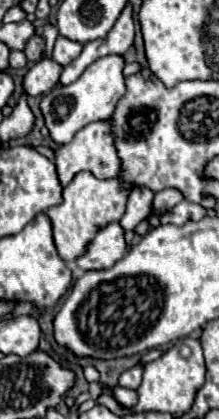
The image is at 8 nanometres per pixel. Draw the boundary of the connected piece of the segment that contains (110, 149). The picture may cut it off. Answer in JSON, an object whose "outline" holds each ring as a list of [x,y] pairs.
{"outline":[[[100,120],[84,126],[72,142],[62,144],[56,148],[56,170],[62,186],[68,186],[68,182],[82,170],[92,172],[100,180],[108,178],[120,178],[122,176],[122,160],[118,156],[118,148],[114,142],[114,132],[112,132],[112,120]]]}

